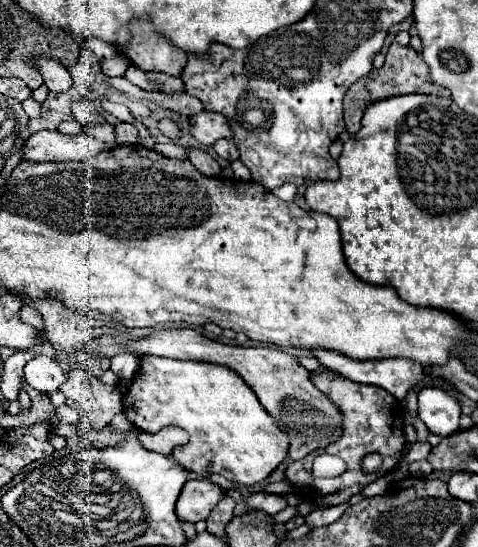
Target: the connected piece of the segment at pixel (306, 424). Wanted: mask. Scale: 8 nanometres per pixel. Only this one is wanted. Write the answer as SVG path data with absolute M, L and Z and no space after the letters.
M158 328L146 338L126 340L124 346L132 354L154 354L178 360L204 360L232 368L254 390L260 404L276 420L278 428L288 434L288 456L292 460L300 460L306 454L332 444L342 434L338 422L338 408L312 384L310 372L300 364L298 356L290 356L274 348L228 346L202 336L194 328Z

